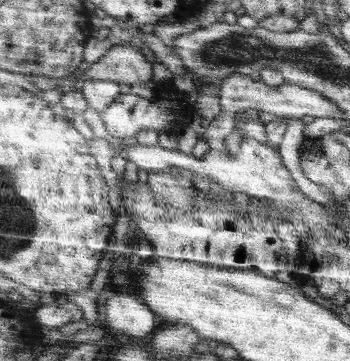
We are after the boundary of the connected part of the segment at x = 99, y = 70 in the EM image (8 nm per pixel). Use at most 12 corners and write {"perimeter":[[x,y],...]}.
{"perimeter":[[113,46],[83,79],[153,84],[153,62],[135,46]]}

